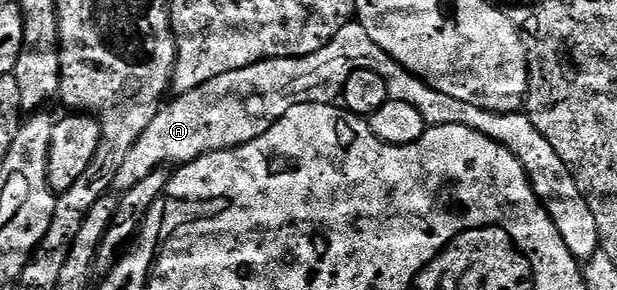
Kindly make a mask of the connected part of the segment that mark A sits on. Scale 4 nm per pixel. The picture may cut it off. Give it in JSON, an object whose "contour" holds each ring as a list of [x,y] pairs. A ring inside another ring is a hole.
{"contour":[[[356,20],[339,28],[337,35],[326,46],[319,48],[319,52],[311,52],[311,56],[268,58],[254,66],[215,76],[215,80],[207,80],[207,84],[191,92],[176,95],[172,99],[173,103],[170,101],[162,105],[155,120],[151,120],[151,124],[147,126],[147,132],[143,132],[143,136],[139,136],[139,140],[129,149],[127,160],[123,160],[123,168],[119,168],[113,186],[124,192],[156,170],[176,168],[184,163],[194,162],[204,154],[233,150],[247,144],[263,136],[267,128],[271,128],[299,104],[332,103],[340,95],[347,76],[351,76],[351,72],[356,70],[379,72],[379,76],[387,80],[390,99],[417,108],[426,127],[466,126],[506,146],[523,164],[533,191],[545,203],[545,210],[553,218],[572,254],[579,260],[588,260],[598,253],[601,244],[599,224],[595,224],[595,216],[591,216],[591,208],[581,195],[579,184],[573,179],[567,164],[559,160],[559,152],[555,152],[555,148],[547,144],[539,128],[531,124],[528,114],[496,114],[487,108],[475,108],[475,104],[466,104],[463,100],[455,100],[455,96],[447,96],[447,92],[431,88],[431,84],[415,76],[410,70],[403,68],[403,64],[383,52],[383,48],[379,48],[379,44],[375,44],[375,40],[367,36],[367,28],[363,28]]]}

